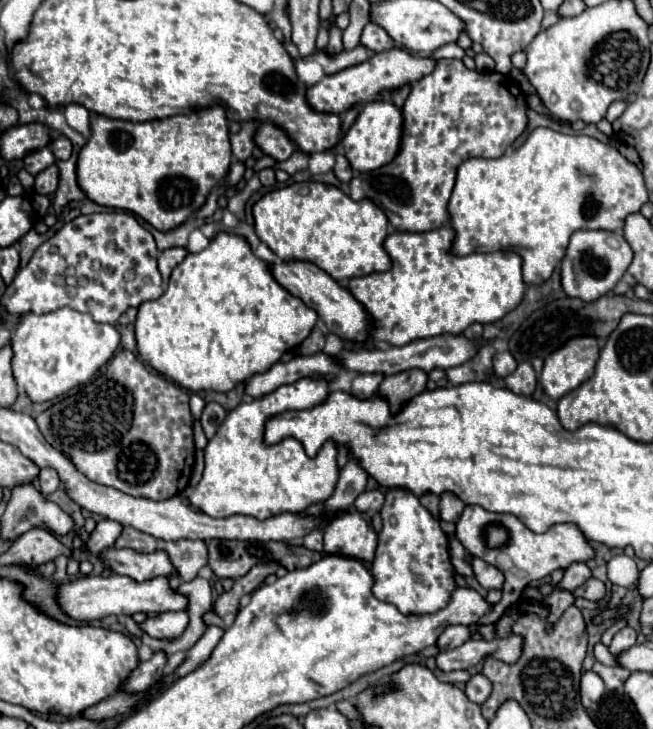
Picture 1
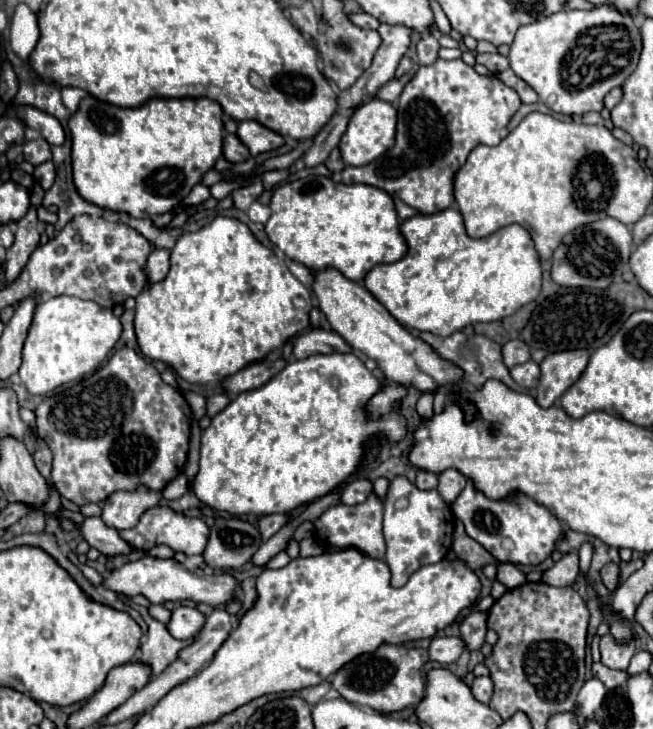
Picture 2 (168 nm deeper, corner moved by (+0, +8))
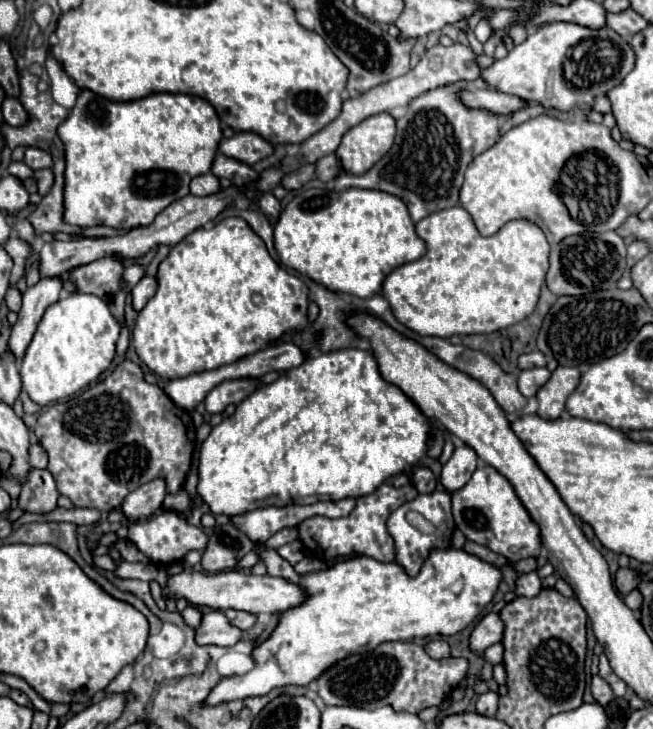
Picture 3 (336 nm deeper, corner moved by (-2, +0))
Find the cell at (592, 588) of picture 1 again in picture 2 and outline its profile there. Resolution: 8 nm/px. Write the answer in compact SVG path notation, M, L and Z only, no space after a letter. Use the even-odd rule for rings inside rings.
M608 563L608 565L604 565L604 567L602 567L602 571L600 571L600 575L602 575L604 585L606 585L610 591L614 591L614 589L618 587L618 579L620 579L620 567L618 567L616 563Z

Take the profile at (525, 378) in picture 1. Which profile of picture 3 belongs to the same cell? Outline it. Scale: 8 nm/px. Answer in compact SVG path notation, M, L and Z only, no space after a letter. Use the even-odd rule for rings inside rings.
M534 367L534 369L526 369L520 371L518 375L518 391L524 397L534 397L538 393L538 389L548 381L550 371L546 367Z

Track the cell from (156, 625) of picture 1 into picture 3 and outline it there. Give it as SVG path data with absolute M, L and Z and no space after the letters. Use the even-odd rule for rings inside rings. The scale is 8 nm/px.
M204 611L202 625L196 627L194 641L198 645L232 647L242 637L242 631L232 627L222 611Z

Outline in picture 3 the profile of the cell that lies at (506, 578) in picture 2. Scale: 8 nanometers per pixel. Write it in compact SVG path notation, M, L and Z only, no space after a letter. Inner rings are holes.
M526 573L516 579L516 595L534 597L540 593L540 589L542 589L542 581L536 573Z

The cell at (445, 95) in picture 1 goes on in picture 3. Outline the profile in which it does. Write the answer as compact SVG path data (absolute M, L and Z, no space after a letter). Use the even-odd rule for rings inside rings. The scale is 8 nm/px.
M466 81L442 85L412 99L406 113L396 121L398 133L392 149L364 175L340 173L334 189L362 187L396 195L406 203L414 223L430 213L458 205L466 167L476 155L494 147L500 137L500 117L482 113L482 109L466 109L458 101L458 89L466 89Z

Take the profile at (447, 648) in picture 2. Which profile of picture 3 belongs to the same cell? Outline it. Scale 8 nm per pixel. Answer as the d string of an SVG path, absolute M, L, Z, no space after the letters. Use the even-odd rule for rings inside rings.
M434 639L434 641L430 641L424 649L426 649L426 653L428 653L430 657L434 657L436 661L450 657L450 647L448 647L448 643L442 641L442 639Z

